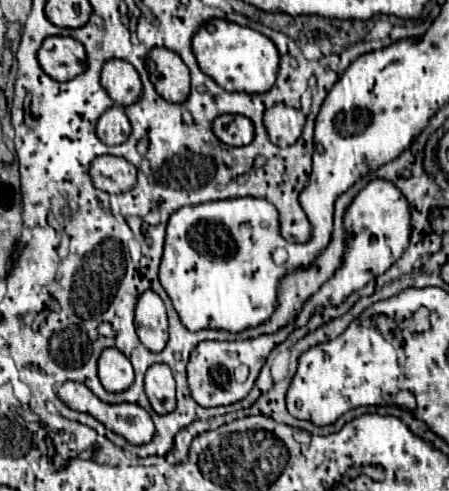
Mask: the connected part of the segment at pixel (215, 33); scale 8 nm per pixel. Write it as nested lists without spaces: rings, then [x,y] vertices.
[[[210,20],[198,28],[192,50],[202,72],[228,92],[262,94],[272,88],[278,72],[278,50],[270,38],[228,20]]]

